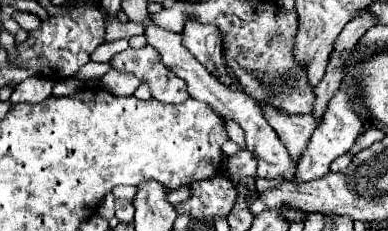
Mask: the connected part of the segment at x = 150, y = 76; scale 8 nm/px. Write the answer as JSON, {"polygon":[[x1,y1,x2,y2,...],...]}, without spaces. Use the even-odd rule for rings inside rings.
{"polygon":[[145,45,143,49,121,51,111,57,109,65,115,71,131,73,141,83,149,85,151,97,161,103,177,105,190,97,185,81,163,65,159,54,151,45]]}

